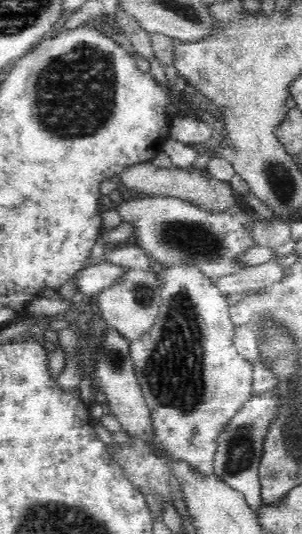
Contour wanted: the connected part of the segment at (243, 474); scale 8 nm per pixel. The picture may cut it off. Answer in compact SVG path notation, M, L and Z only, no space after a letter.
M272 392L265 397L252 397L243 409L227 423L218 439L218 450L213 457L213 474L243 494L252 512L259 510L263 502L258 468L263 453L263 438L269 430L271 419L275 418L276 406L279 406L279 397Z

